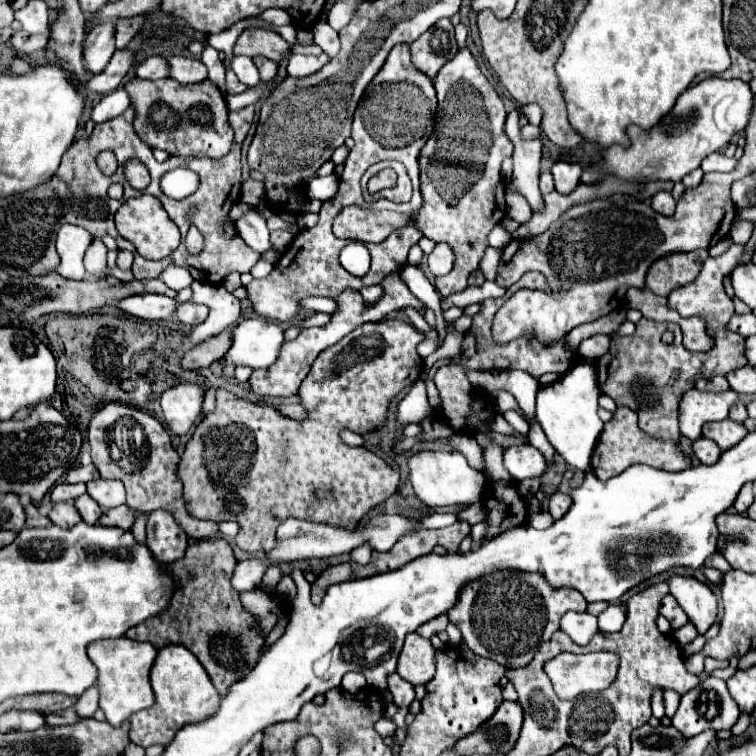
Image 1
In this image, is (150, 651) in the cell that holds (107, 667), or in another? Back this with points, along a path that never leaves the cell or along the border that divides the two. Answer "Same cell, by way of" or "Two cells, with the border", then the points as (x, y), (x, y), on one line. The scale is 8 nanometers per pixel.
Same cell, by way of (109, 664)

